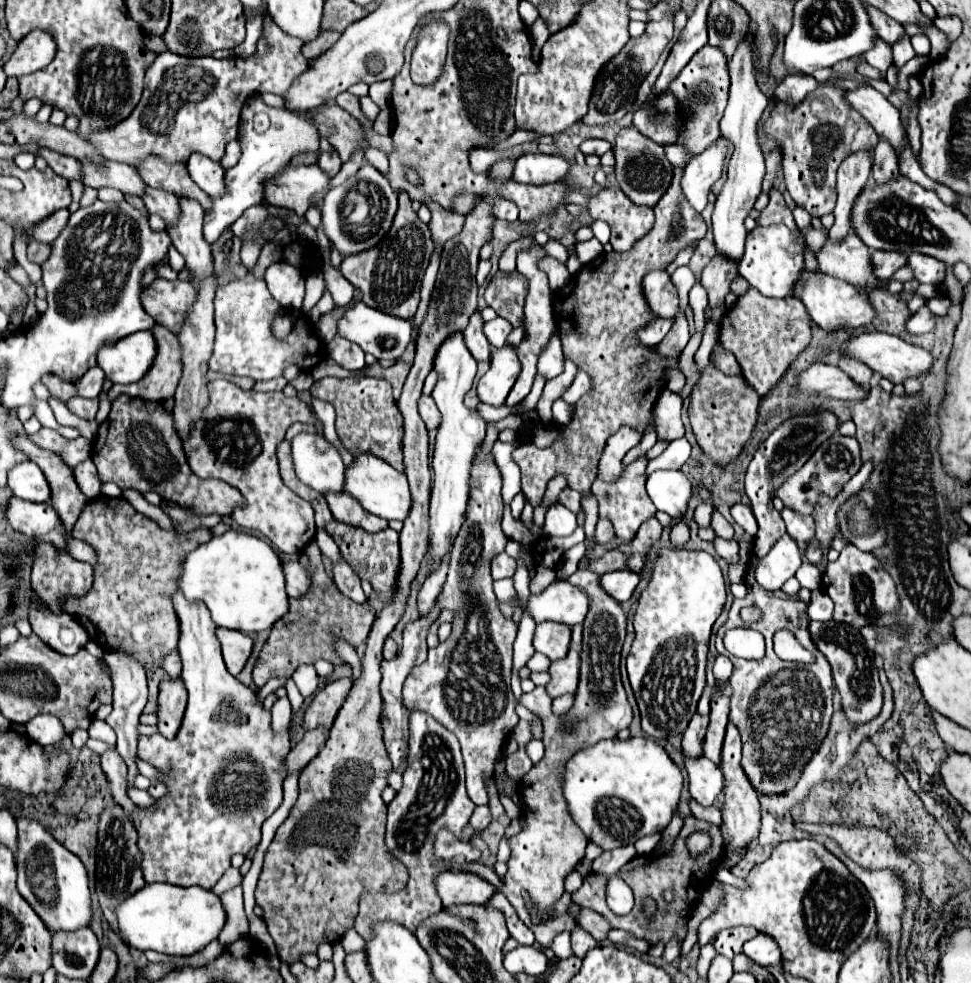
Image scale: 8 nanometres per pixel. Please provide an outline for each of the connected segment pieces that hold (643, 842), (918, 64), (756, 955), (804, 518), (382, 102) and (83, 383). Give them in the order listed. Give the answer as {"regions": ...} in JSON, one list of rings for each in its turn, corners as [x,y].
{"regions":[[[[658,831],[658,833],[652,833],[652,835],[646,835],[646,837],[638,839],[638,841],[634,843],[634,847],[636,847],[638,855],[642,855],[642,853],[652,853],[652,849],[658,845],[660,837],[662,837],[662,831]]],[[[915,56],[913,59],[908,61],[898,71],[898,88],[903,91],[907,91],[909,88],[908,79],[919,73],[929,63],[929,58]]],[[[758,933],[754,939],[744,943],[742,949],[754,963],[762,965],[762,967],[770,967],[770,965],[778,965],[780,963],[780,947],[778,943],[764,933]]],[[[788,507],[782,509],[782,519],[788,527],[788,535],[796,541],[812,541],[814,539],[814,523],[812,523],[812,517],[810,515],[802,515],[798,511],[792,511]]],[[[380,81],[370,85],[370,99],[380,105],[382,109],[390,107],[390,91],[392,91],[392,81]]],[[[92,367],[92,369],[88,369],[88,371],[74,383],[76,393],[78,393],[80,397],[94,399],[94,397],[100,395],[104,379],[106,379],[106,377],[104,377],[104,371],[100,371],[100,367]]]]}

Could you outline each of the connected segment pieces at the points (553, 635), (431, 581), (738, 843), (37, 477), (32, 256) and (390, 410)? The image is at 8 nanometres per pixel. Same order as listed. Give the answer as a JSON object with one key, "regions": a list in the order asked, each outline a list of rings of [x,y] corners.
{"regions":[[[[538,623],[534,633],[534,649],[544,653],[550,661],[562,659],[568,653],[570,643],[570,627],[560,623]]],[[[456,538],[453,539],[446,556],[442,559],[438,571],[434,571],[434,573],[424,581],[424,585],[422,585],[422,589],[420,589],[420,595],[418,595],[418,609],[420,609],[420,615],[426,615],[426,613],[432,609],[432,603],[436,601],[436,597],[438,597],[440,591],[442,591],[442,585],[444,585],[444,581],[446,581],[446,573],[448,573],[451,550],[455,539]]],[[[728,723],[724,747],[722,747],[722,761],[720,761],[720,769],[724,773],[724,789],[720,791],[718,801],[716,801],[722,811],[724,849],[728,851],[726,855],[730,855],[730,851],[734,851],[738,847],[748,847],[750,841],[754,837],[758,837],[758,831],[760,831],[760,801],[758,801],[756,791],[748,783],[748,777],[744,775],[744,771],[740,767],[740,749],[742,749],[740,733],[736,731],[736,727],[732,723]]],[[[22,461],[8,471],[8,487],[20,499],[44,503],[50,499],[50,487],[40,467],[32,461]]],[[[30,241],[30,243],[28,243],[28,259],[30,259],[32,263],[42,265],[44,259],[48,259],[48,251],[50,251],[50,245],[36,243],[36,241]]],[[[324,377],[310,387],[310,393],[322,401],[328,401],[336,407],[336,433],[344,447],[350,447],[350,453],[374,453],[376,457],[390,463],[396,471],[404,473],[404,455],[402,455],[402,435],[404,423],[400,409],[392,395],[392,385],[386,379],[374,377]]]]}

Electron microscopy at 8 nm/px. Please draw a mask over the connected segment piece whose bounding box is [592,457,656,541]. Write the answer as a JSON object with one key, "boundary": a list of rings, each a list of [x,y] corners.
{"boundary":[[[640,457],[638,461],[634,461],[632,465],[628,465],[622,475],[616,479],[616,481],[602,481],[602,479],[596,479],[592,483],[592,493],[598,497],[598,503],[600,503],[600,517],[608,517],[614,525],[614,531],[616,535],[622,539],[622,541],[630,541],[638,527],[656,515],[656,507],[652,505],[652,501],[648,499],[648,493],[644,489],[644,483],[646,483],[646,465],[648,465],[648,459],[646,457]]]}

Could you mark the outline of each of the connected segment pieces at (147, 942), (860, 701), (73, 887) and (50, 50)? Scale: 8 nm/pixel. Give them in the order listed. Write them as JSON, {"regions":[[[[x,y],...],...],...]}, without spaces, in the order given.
{"regions":[[[[150,883],[132,893],[116,907],[118,929],[134,949],[158,951],[166,955],[194,955],[218,937],[226,923],[220,897],[202,887],[180,887],[170,883]]],[[[810,621],[810,637],[818,651],[828,659],[832,667],[834,685],[842,697],[842,711],[854,725],[864,725],[880,715],[882,709],[882,685],[878,681],[878,669],[874,665],[874,651],[870,651],[856,627],[836,621]]],[[[16,817],[18,823],[18,847],[16,847],[16,869],[18,869],[18,891],[50,927],[50,931],[76,931],[78,927],[90,925],[90,891],[86,867],[72,851],[66,851],[62,843],[40,821],[30,817]]],[[[36,29],[18,43],[10,59],[4,63],[4,73],[8,77],[30,75],[46,67],[54,59],[54,53],[56,53],[54,39],[46,31]]]]}

